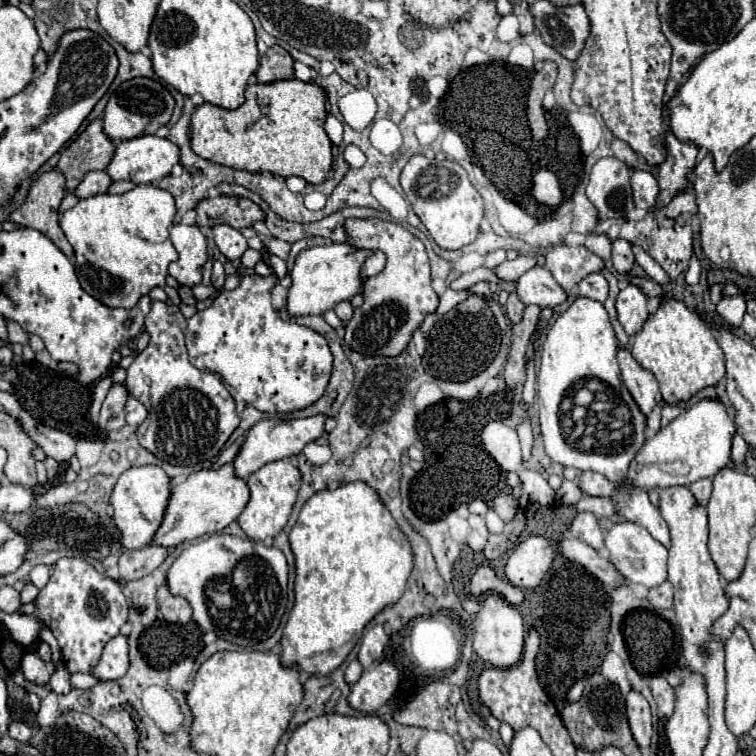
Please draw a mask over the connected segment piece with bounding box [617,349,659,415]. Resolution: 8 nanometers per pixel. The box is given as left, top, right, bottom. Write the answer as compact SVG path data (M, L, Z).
M621 349L617 353L619 359L619 367L621 367L621 377L625 387L629 389L631 397L635 399L635 403L639 405L643 415L649 415L651 409L657 405L657 397L659 397L659 387L657 381L653 377L653 373L645 371L627 349Z

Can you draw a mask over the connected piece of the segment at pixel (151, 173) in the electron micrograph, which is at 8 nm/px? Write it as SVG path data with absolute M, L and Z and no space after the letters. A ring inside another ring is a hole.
M141 135L135 139L127 139L117 147L115 157L109 163L107 171L113 181L127 179L133 183L149 183L149 181L167 177L171 173L173 165L179 163L179 157L181 157L181 151L173 141L169 141L165 137L157 137L157 135Z

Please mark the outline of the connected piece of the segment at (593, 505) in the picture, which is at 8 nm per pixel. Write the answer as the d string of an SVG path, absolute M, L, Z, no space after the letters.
M585 495L575 507L577 507L577 511L593 511L599 519L601 517L613 517L617 513L617 507L615 507L613 499L609 499L609 497L589 497L589 495Z

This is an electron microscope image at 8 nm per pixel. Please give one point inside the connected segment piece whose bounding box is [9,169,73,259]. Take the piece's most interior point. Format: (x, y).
(41, 210)

